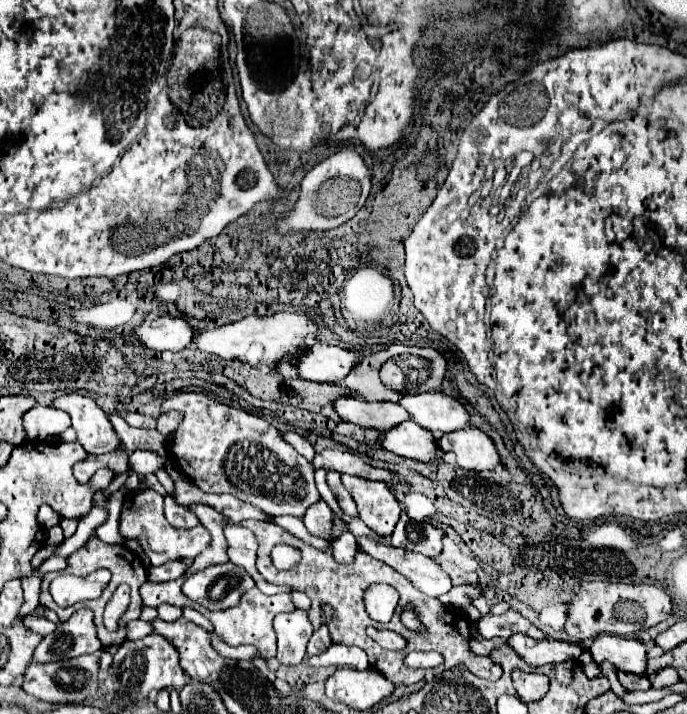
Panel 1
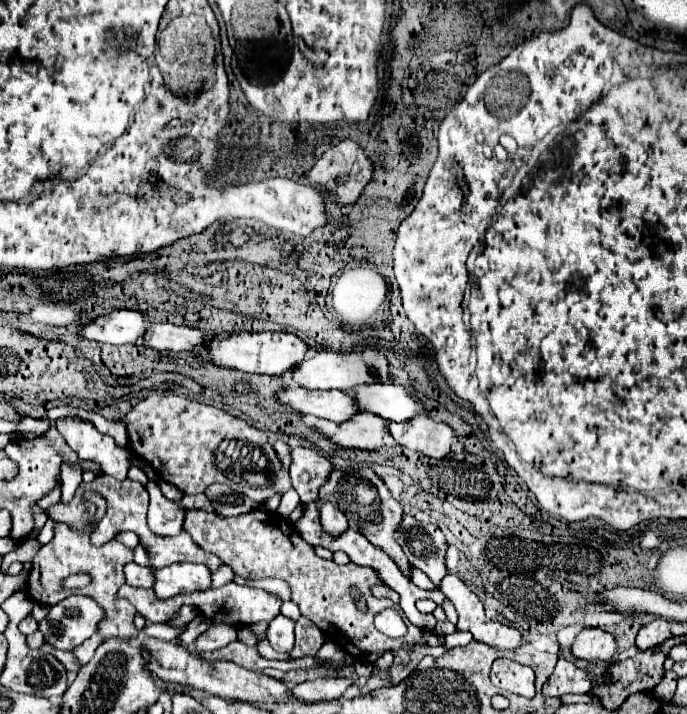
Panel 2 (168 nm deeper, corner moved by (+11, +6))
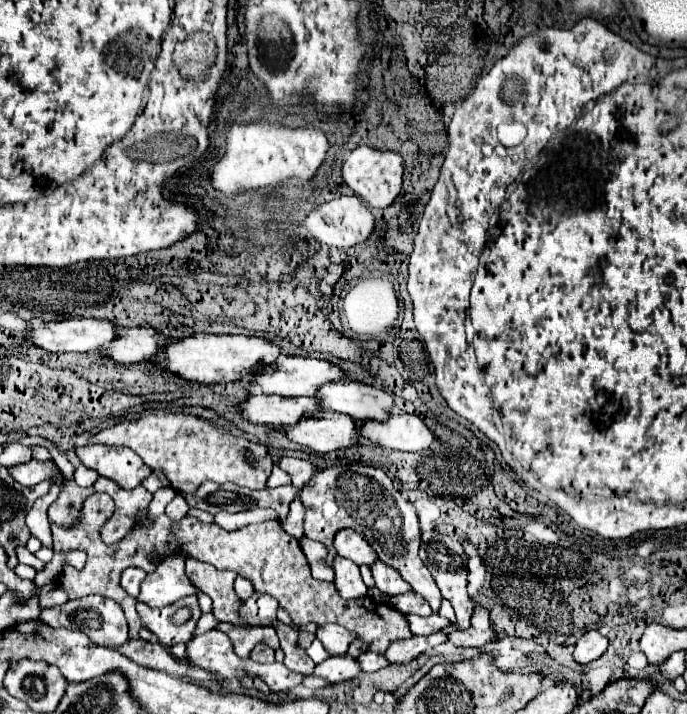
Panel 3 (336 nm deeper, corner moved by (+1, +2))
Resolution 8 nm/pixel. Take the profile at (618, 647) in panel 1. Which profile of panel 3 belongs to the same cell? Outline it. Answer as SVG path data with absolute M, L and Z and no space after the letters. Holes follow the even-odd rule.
M590 630L576 642L572 656L578 664L588 664L592 660L598 660L606 652L606 648L608 648L608 640L600 632Z

